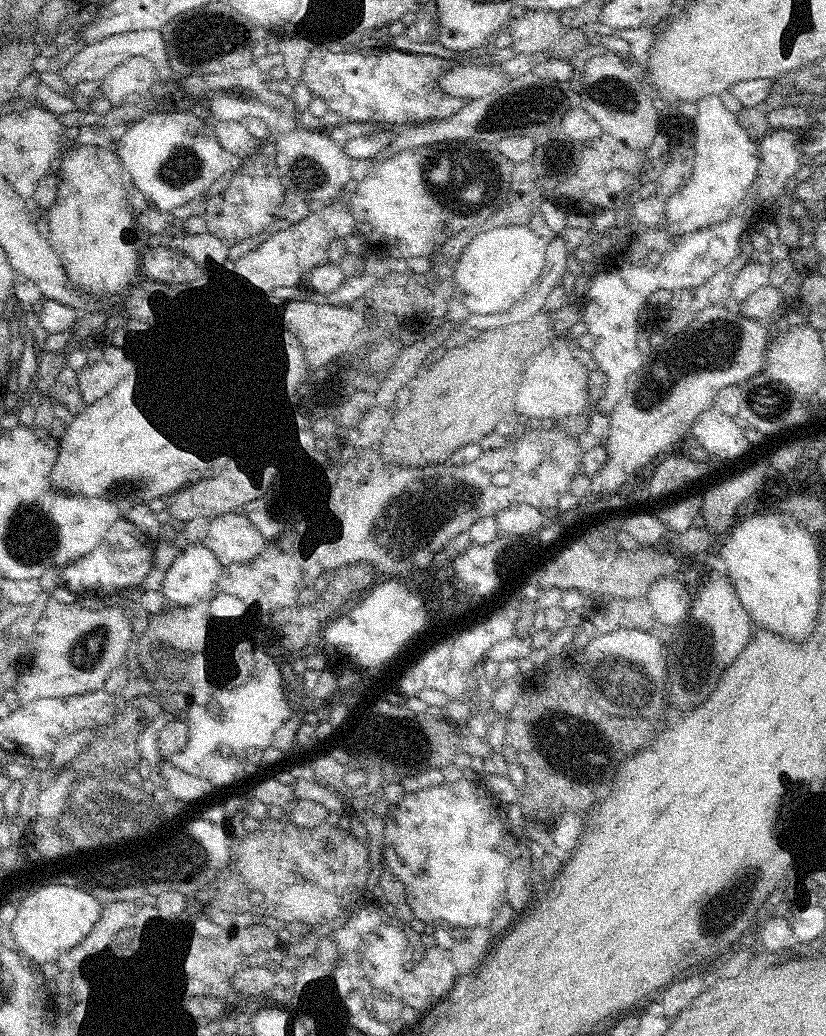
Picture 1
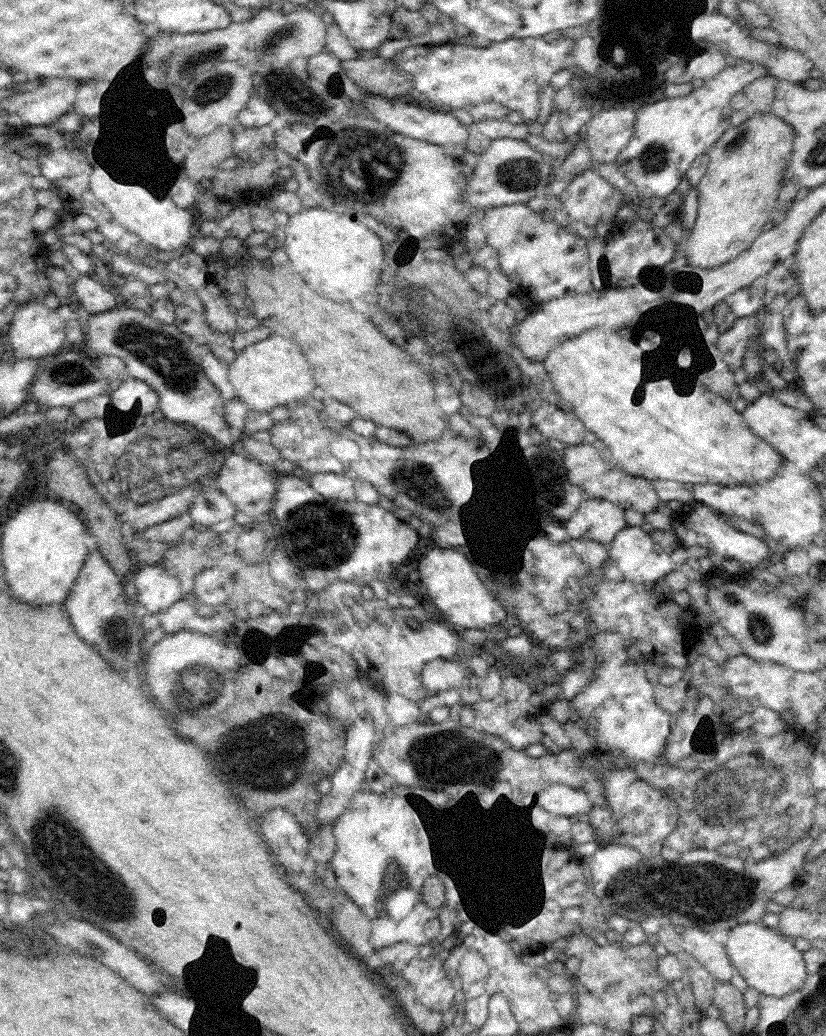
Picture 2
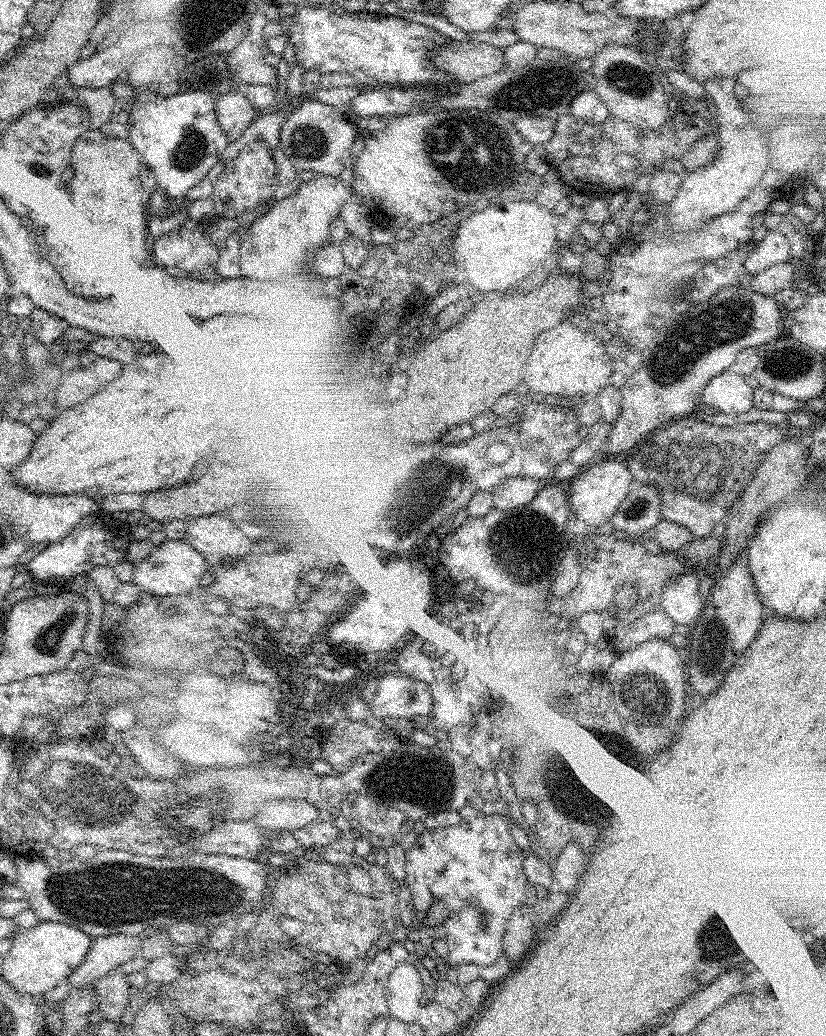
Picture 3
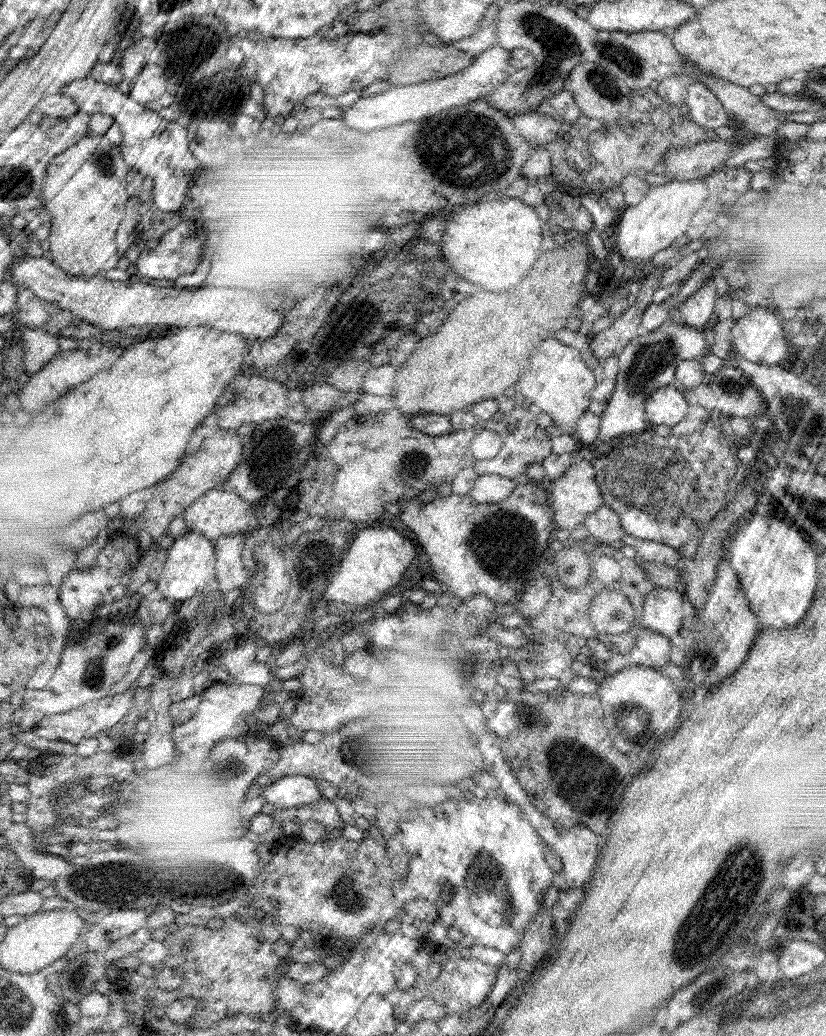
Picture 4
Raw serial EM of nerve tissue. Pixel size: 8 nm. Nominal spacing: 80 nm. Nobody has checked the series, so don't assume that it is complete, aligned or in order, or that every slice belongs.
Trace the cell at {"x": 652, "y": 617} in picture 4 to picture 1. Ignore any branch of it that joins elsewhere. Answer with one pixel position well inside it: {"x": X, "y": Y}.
{"x": 668, "y": 598}

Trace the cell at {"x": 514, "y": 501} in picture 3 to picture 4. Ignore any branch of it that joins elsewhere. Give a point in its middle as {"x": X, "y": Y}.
{"x": 489, "y": 489}

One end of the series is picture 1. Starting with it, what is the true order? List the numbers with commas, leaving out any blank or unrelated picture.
1, 3, 2, 4

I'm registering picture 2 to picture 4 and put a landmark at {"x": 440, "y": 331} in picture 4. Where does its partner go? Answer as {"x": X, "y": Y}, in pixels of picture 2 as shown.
{"x": 393, "y": 345}

